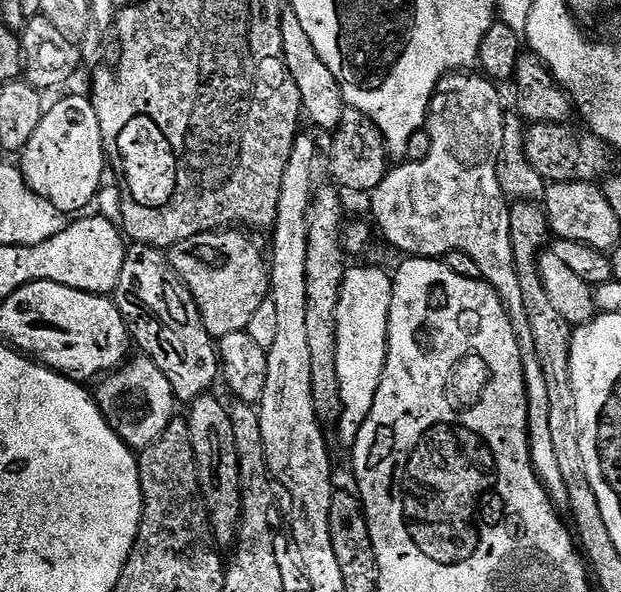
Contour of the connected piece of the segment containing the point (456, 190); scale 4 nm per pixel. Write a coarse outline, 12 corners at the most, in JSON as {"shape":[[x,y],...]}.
{"shape":[[459,71],[426,109],[428,155],[369,198],[410,257],[474,260],[518,336],[530,458],[568,491],[496,175],[499,86]]}

